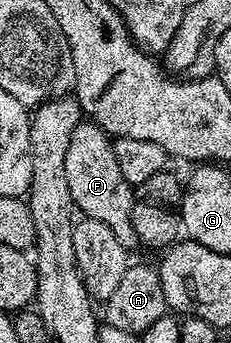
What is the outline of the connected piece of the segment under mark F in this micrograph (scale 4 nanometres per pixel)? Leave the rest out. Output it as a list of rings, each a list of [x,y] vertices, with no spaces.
[[[79,123],[72,131],[68,153],[64,155],[64,175],[68,179],[68,191],[77,212],[83,218],[100,220],[116,235],[126,250],[139,248],[139,238],[132,223],[135,190],[126,182],[124,175],[120,175],[120,165],[116,163],[114,141],[110,134],[99,125]]]

